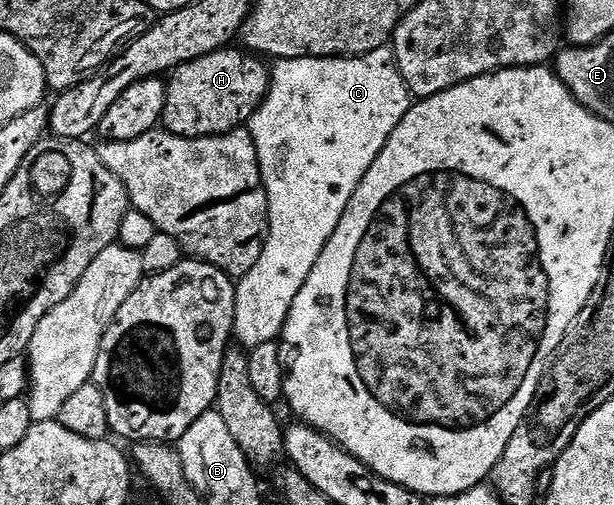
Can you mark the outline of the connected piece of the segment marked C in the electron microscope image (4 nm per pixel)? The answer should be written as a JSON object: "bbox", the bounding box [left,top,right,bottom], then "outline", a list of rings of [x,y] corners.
{"bbox":[234,45,413,351],"outline":[[[391,45],[378,48],[369,54],[358,54],[346,58],[335,56],[331,58],[282,58],[271,67],[268,95],[264,98],[264,103],[254,112],[250,123],[252,139],[258,152],[260,175],[264,180],[263,187],[268,197],[268,237],[264,240],[262,256],[258,256],[258,264],[254,264],[254,268],[250,268],[250,272],[246,272],[246,276],[242,276],[235,283],[234,338],[245,351],[252,351],[260,344],[275,342],[283,335],[288,313],[294,304],[294,296],[298,296],[298,292],[302,290],[302,284],[306,284],[306,276],[314,272],[314,264],[318,264],[318,256],[322,256],[322,248],[326,248],[330,236],[334,236],[334,228],[338,228],[338,220],[342,220],[342,212],[346,212],[358,184],[362,184],[362,176],[370,172],[370,164],[378,160],[378,152],[386,148],[386,140],[390,140],[390,132],[394,132],[394,128],[402,124],[402,116],[406,116],[413,101],[412,95],[408,92],[406,80],[402,80],[402,72],[398,68],[396,53],[392,51]]]}

